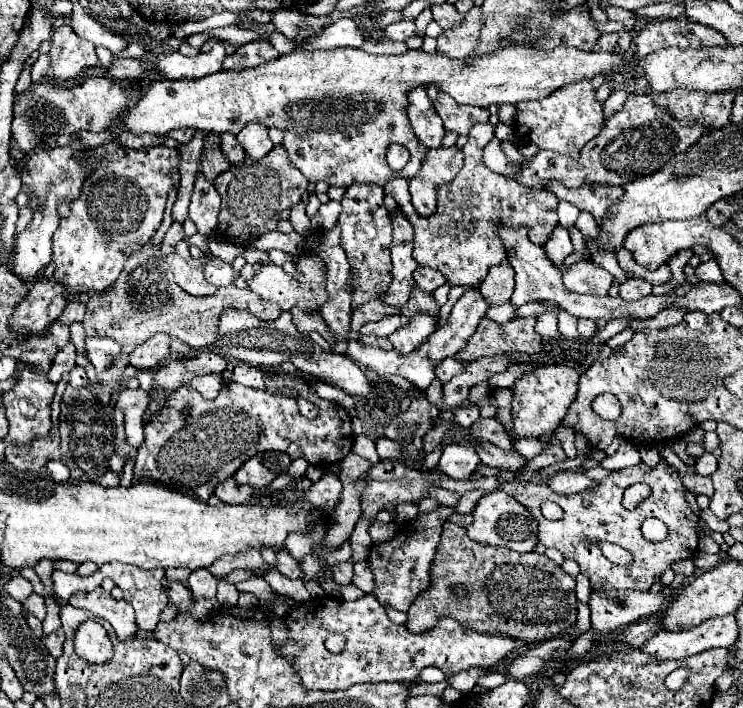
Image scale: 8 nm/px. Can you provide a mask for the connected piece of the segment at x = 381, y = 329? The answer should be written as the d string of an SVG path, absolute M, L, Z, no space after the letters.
M384 316L382 320L378 322L370 322L370 324L364 324L360 328L360 334L374 334L374 336L388 336L392 334L396 328L400 328L402 324L408 324L408 318L404 316Z

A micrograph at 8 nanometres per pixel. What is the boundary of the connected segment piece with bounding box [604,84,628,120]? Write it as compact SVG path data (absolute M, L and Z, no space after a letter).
M618 84L618 88L620 88L620 90L612 92L610 98L604 102L604 118L606 118L606 120L608 120L610 116L614 116L614 114L624 106L624 100L628 98L628 94L626 94L626 90L624 90L624 84Z

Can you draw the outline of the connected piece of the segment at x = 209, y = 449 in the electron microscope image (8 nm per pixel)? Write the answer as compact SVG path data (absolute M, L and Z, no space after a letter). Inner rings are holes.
M274 374L274 378L268 380L268 388L266 390L256 390L256 388L248 388L242 386L238 382L224 382L220 396L216 400L204 400L194 388L190 386L182 386L176 392L170 392L168 402L164 406L164 410L144 426L144 444L138 448L136 454L136 464L134 464L134 476L138 480L142 478L150 478L156 482L162 482L170 488L182 490L186 494L194 494L198 496L202 502L206 502L216 484L220 480L230 478L250 456L264 452L264 450L280 450L286 452L292 460L296 458L304 458L308 460L308 464L314 466L328 466L334 462L340 462L344 456L350 454L352 450L352 422L348 412L342 406L336 406L330 400L318 398L316 392L310 388L310 384L304 378L294 378L288 374ZM282 386L292 386L298 390L298 398L306 398L308 402L318 406L318 420L308 420L300 414L300 410L296 410L296 398L282 398L276 396L274 390L282 388ZM190 406L192 414L188 420L182 418L182 408Z

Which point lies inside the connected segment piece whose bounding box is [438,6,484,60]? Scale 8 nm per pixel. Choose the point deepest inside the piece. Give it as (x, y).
(458, 42)

